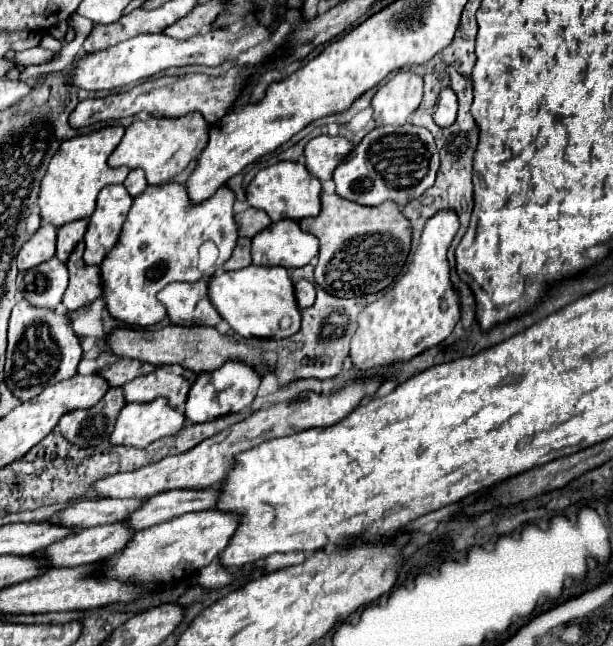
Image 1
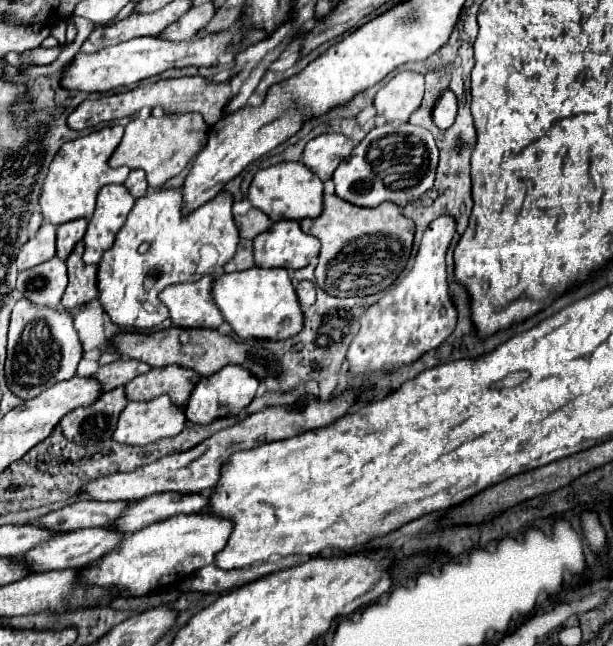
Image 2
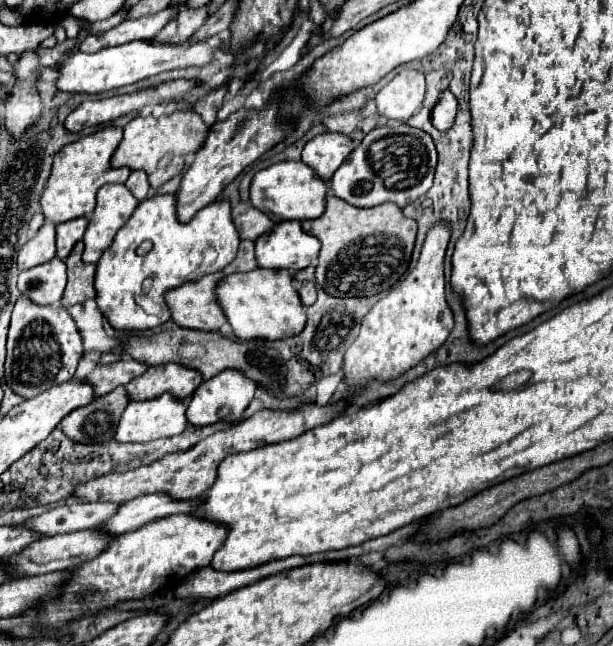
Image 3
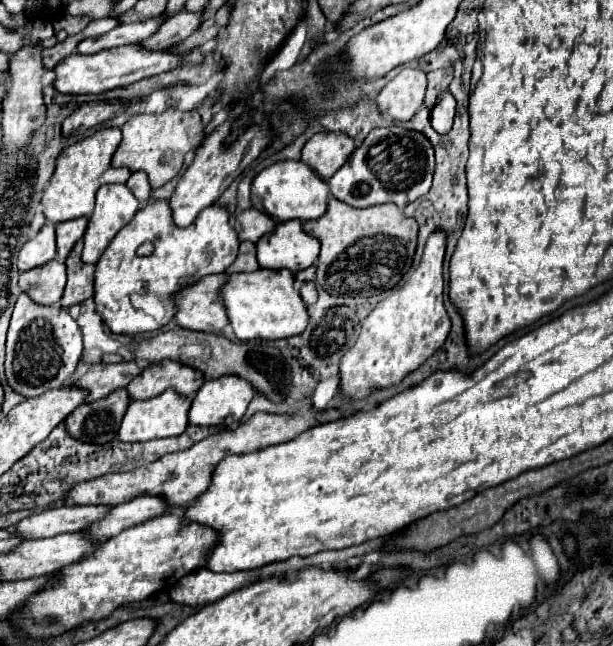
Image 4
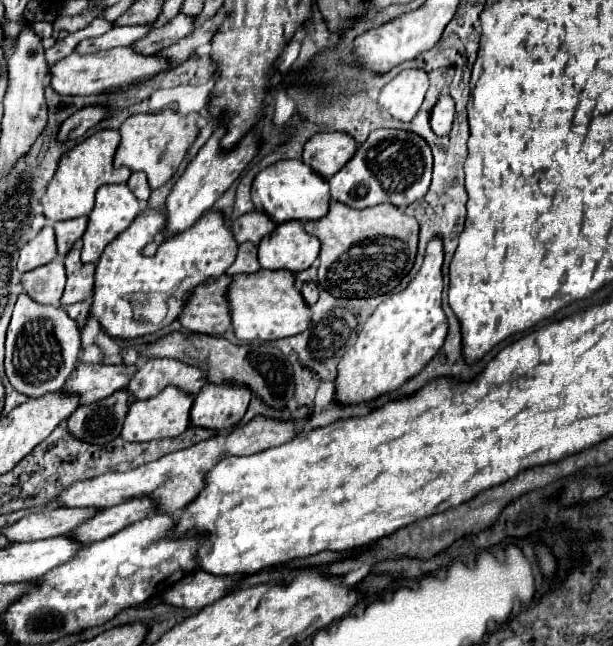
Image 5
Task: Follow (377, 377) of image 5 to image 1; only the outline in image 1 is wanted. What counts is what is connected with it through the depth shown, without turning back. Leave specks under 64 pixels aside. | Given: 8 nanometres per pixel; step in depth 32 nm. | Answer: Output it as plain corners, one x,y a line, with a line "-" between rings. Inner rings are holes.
452,208
438,210
428,218
408,270
382,298
368,304
358,316
358,330
350,346
354,368
370,370
410,360
440,344
454,330
460,320
460,294
450,280
448,248
458,228
458,212

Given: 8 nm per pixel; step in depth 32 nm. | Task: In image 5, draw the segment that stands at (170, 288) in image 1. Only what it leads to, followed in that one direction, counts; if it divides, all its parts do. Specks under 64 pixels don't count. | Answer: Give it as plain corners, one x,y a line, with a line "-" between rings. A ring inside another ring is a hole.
222,274
192,290
178,316
178,322
184,330
220,336
230,326
228,302
224,296
230,280
232,278
228,274

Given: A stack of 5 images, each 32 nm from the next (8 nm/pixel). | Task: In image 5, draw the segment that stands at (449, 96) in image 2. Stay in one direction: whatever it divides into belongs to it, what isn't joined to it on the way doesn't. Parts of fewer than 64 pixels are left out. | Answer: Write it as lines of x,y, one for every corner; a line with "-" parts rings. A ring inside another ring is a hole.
444,92
444,94
438,96
436,106
432,108
432,116
430,116
432,130
438,136
444,136
444,134
450,132
452,120
454,120
454,100
452,100
452,96
448,92

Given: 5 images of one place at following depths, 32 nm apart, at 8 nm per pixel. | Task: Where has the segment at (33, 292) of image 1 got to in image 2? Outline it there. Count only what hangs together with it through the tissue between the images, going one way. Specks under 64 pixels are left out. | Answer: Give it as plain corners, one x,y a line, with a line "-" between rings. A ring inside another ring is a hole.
54,256
44,264
38,264
30,270
20,272
16,288
32,304
56,308
62,300
66,284
68,284
66,264

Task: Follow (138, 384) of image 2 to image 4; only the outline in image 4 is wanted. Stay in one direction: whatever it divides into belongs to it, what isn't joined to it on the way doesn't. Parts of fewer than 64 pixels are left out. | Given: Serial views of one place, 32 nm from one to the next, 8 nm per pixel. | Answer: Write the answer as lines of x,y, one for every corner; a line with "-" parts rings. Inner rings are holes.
164,360
158,364
146,364
142,374
138,374
128,386
128,396
132,400
148,400
160,396
164,390
172,388
184,398
194,398
196,390
204,384
204,374
200,370
188,368
174,360

